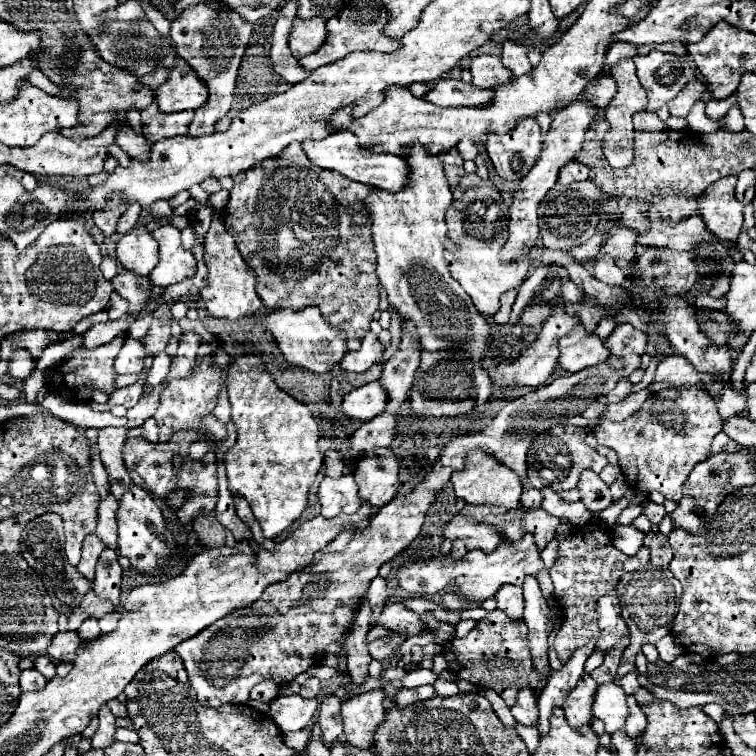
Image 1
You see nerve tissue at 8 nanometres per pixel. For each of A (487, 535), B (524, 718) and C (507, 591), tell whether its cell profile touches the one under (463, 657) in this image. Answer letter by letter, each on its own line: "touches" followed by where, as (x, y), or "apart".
A: apart
B: touches (517, 694)
C: touches (507, 614)

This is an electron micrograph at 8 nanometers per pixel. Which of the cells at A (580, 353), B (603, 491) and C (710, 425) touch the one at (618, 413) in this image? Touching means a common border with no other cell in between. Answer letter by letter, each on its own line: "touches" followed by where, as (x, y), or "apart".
A: apart
B: apart
C: touches (630, 415)

